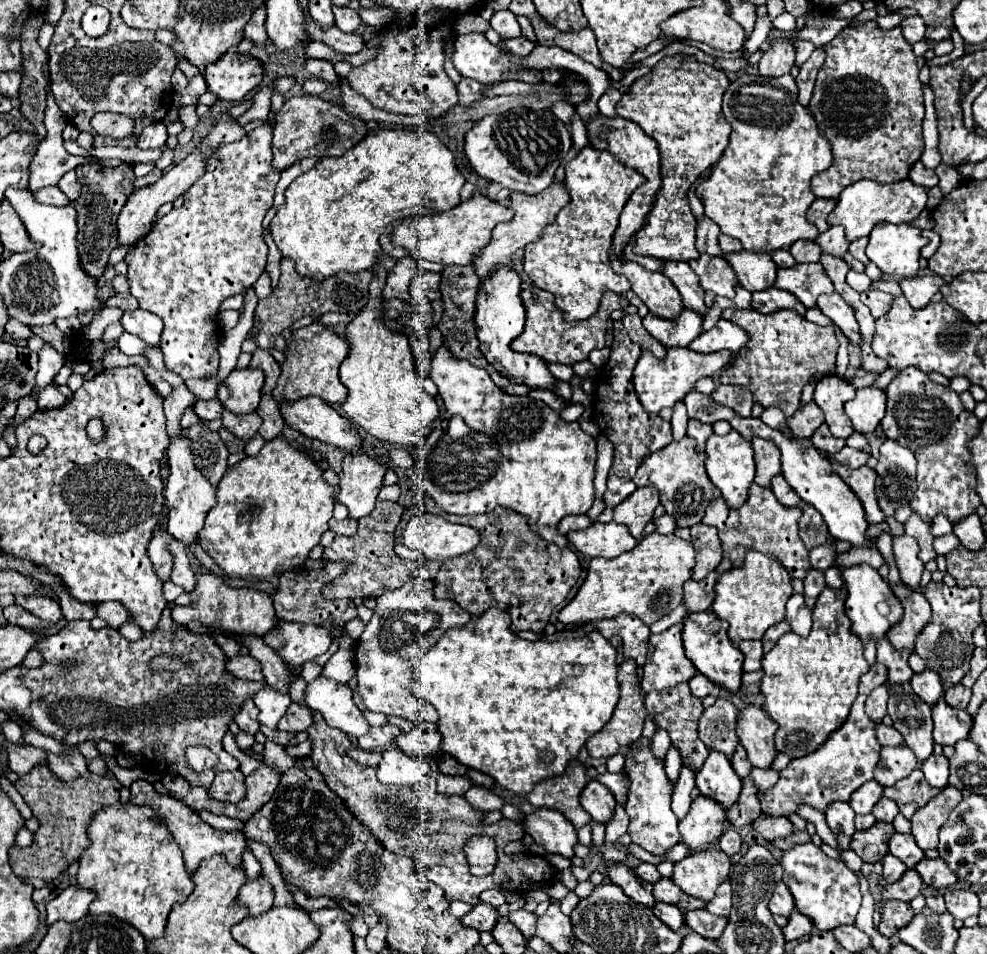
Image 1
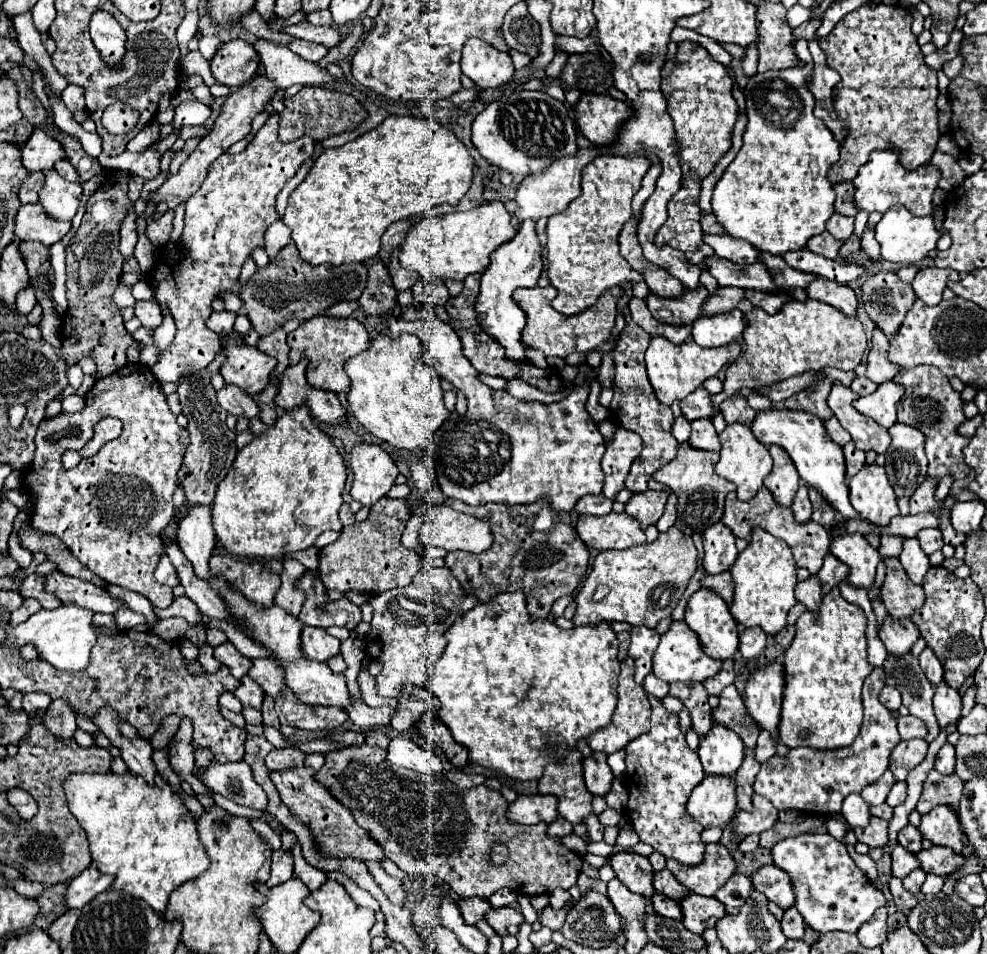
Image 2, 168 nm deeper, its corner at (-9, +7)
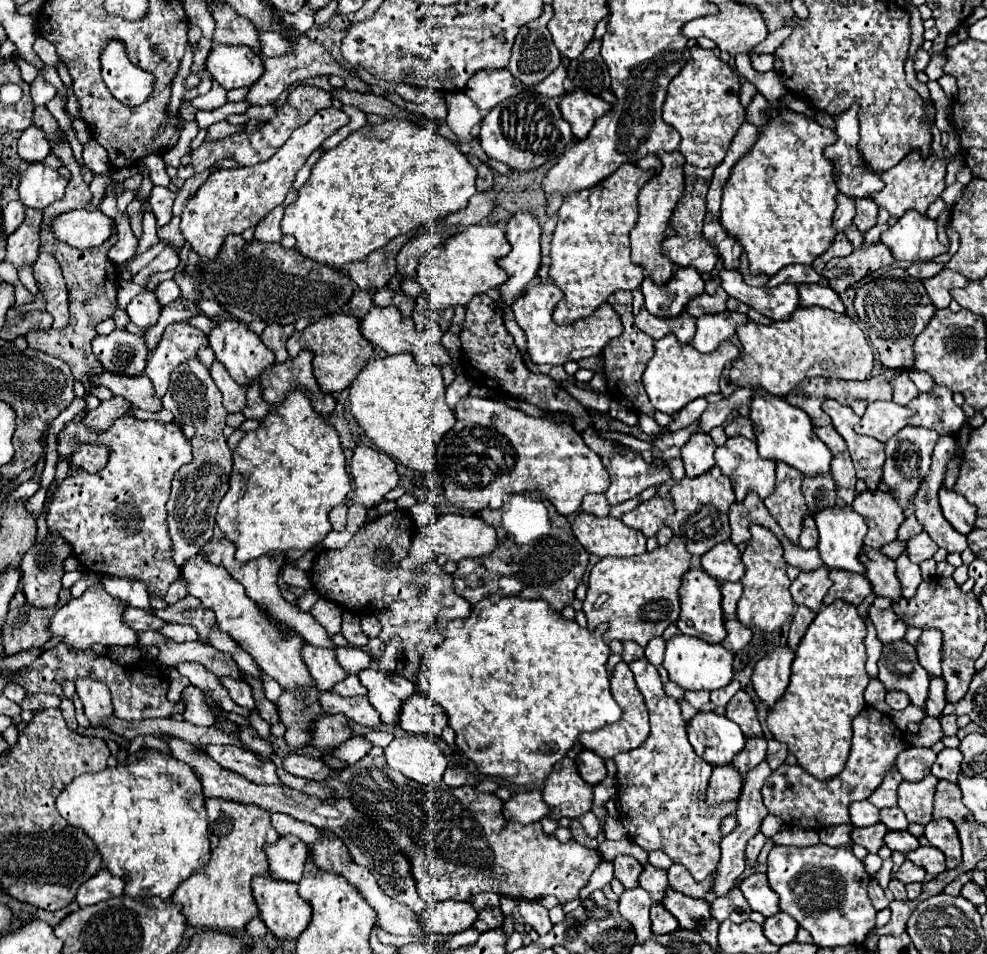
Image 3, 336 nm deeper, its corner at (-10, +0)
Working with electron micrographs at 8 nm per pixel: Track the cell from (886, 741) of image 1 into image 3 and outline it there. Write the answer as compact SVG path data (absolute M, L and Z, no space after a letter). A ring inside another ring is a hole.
M925 716L923 722L919 724L919 728L921 728L919 736L907 736L909 744L913 744L913 746L927 746L929 748L943 738L943 728L941 728L939 718Z

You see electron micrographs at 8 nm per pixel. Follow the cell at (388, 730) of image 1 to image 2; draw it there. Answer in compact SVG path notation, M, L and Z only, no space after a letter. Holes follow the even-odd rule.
M354 701L352 707L346 709L346 713L360 731L374 731L374 729L380 729L380 727L388 727L390 719L394 717L392 707L372 709L362 701Z

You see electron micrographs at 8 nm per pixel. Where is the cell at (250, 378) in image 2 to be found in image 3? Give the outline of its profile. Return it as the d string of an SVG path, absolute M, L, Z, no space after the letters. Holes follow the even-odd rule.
M217 316L211 318L211 320L213 320L217 326L209 332L209 346L213 348L217 360L227 368L229 376L231 376L237 384L245 386L245 384L257 380L259 374L261 374L267 366L271 366L271 364L275 362L275 354L261 342L261 338L259 338L255 332L249 330L247 324L243 324L243 322L239 322L239 320L231 320L231 318L217 318Z

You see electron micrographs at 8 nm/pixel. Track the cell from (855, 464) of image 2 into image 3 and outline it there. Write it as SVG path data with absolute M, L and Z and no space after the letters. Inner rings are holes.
M849 452L837 454L831 460L831 474L837 486L837 498L841 498L845 504L851 504L855 498L855 468L851 464Z

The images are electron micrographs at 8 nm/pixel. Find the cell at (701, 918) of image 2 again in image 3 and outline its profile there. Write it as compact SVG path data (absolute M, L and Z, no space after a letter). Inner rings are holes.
M667 888L667 896L663 896L661 904L667 912L671 912L677 918L681 928L687 928L687 930L695 930L703 918L711 916L707 900L687 898L685 894L675 892L673 888Z

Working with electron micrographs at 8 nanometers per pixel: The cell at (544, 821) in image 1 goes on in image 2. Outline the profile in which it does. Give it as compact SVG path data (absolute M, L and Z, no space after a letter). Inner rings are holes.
M520 795L514 803L510 803L508 819L522 823L522 825L534 825L538 821L544 821L550 825L558 819L558 797L554 795Z

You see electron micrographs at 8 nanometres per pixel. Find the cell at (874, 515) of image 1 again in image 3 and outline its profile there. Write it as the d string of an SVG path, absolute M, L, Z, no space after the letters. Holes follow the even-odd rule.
M877 490L875 494L863 492L855 498L853 510L859 512L867 522L867 536L865 546L881 548L897 538L899 526L905 522L903 508L899 502L889 494Z

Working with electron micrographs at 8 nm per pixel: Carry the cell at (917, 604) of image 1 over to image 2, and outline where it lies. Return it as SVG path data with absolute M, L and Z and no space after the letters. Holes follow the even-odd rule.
M884 559L884 561L886 561L886 579L884 579L884 585L880 589L880 599L882 599L884 607L888 609L890 617L894 617L894 619L910 619L914 615L914 609L918 609L922 605L922 601L926 601L924 589L920 585L914 585L906 577L906 571L902 569L902 563L898 559Z

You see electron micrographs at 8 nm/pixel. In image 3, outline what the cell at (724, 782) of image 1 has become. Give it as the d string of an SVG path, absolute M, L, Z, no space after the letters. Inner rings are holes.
M713 710L697 712L687 722L687 734L697 756L711 766L731 764L737 752L745 746L741 728L737 728L737 724L733 724L727 716L719 716Z

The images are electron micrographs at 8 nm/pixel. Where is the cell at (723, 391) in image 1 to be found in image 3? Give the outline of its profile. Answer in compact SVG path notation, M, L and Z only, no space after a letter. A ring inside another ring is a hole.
M737 416L731 424L727 424L727 426L725 426L725 434L727 434L729 438L741 434L741 436L745 436L745 438L749 438L749 440L755 440L753 426L751 426L749 418L745 418L745 416Z

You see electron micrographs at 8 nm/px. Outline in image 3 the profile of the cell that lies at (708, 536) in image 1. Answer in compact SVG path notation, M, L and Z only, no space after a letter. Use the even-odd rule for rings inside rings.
M723 542L711 548L707 554L703 554L701 566L709 576L717 578L719 582L739 582L745 574L741 552L733 542Z

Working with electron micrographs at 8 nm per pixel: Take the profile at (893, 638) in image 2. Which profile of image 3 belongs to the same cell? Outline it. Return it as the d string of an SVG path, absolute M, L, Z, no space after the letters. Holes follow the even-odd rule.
M875 606L869 608L869 618L873 622L873 626L877 628L877 638L887 644L887 642L895 642L901 640L905 636L907 626L903 624L903 620L899 620L895 616L895 612L891 608L887 610L877 610Z

